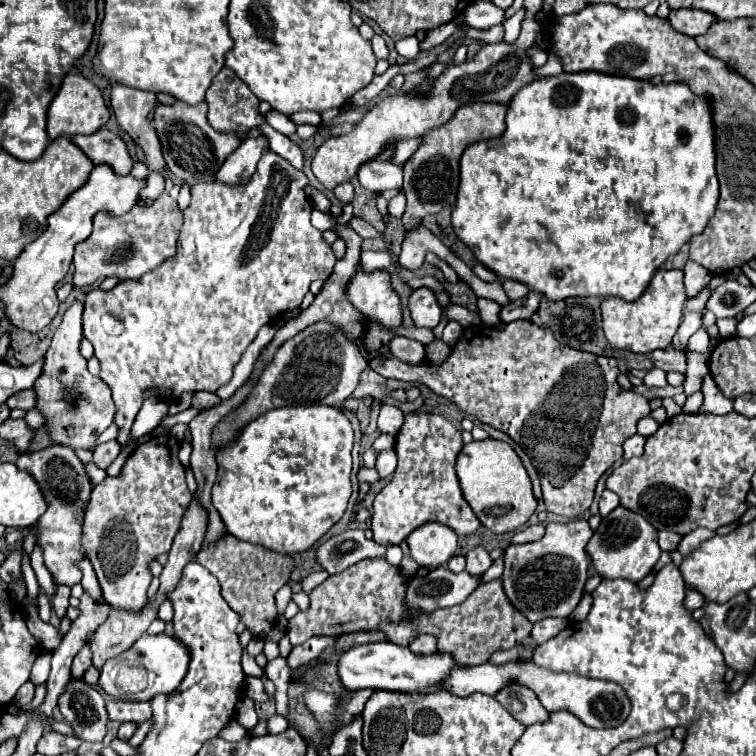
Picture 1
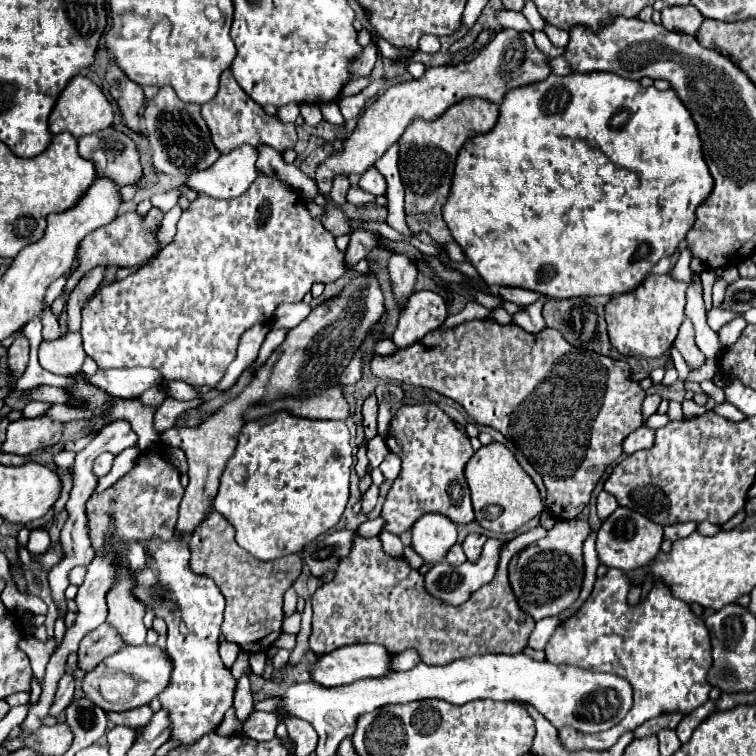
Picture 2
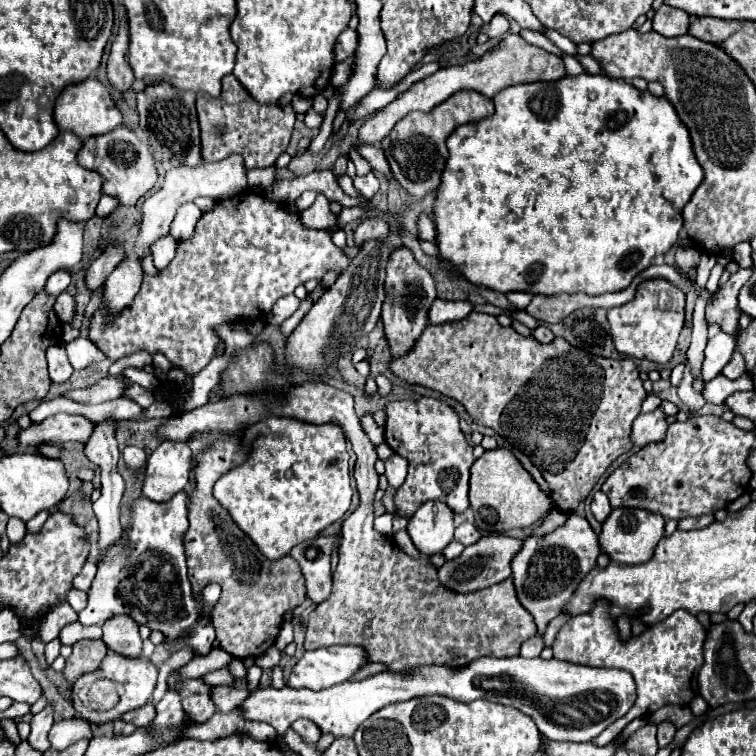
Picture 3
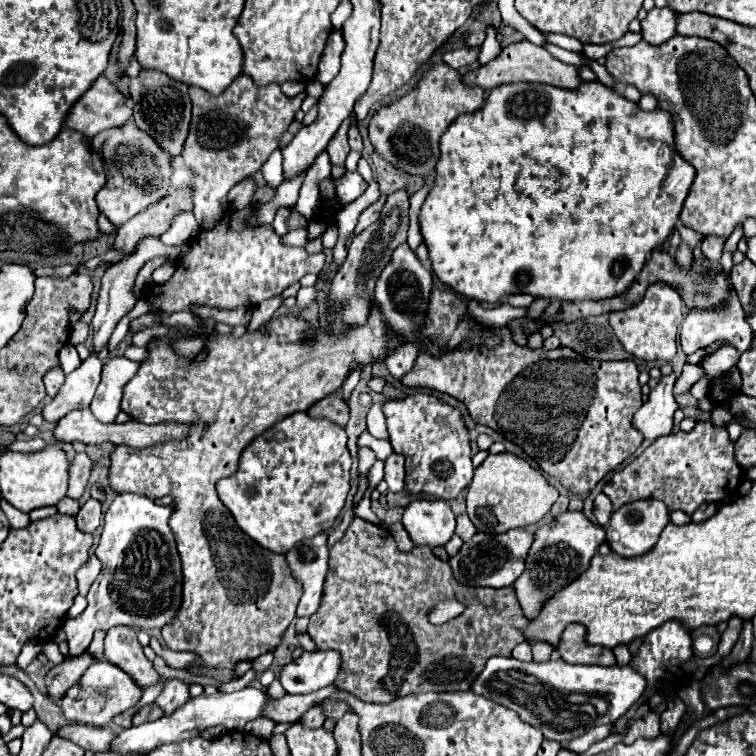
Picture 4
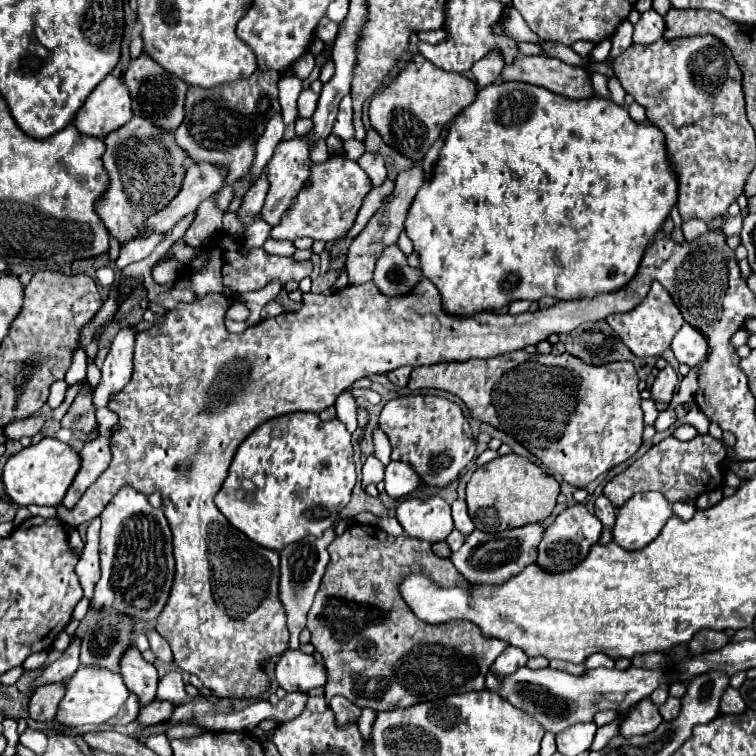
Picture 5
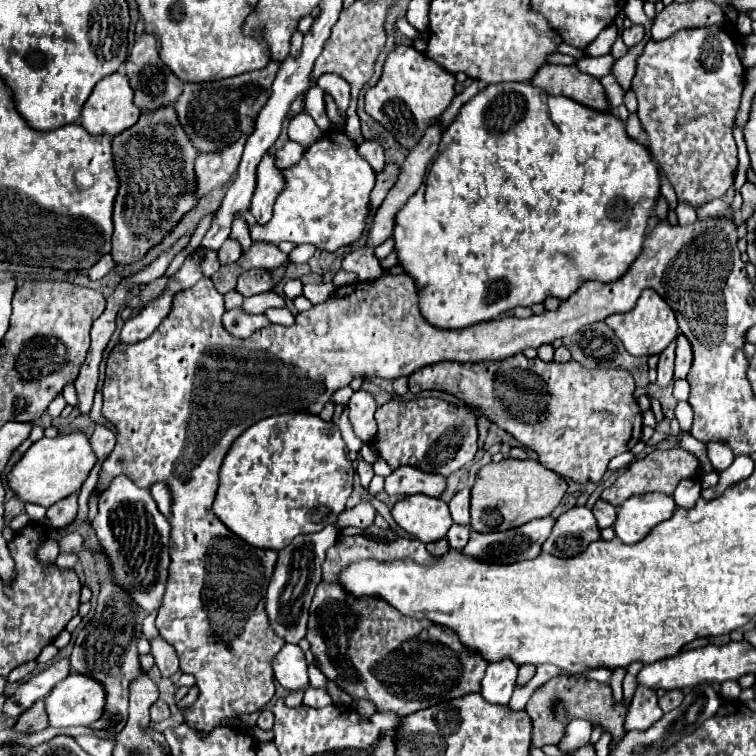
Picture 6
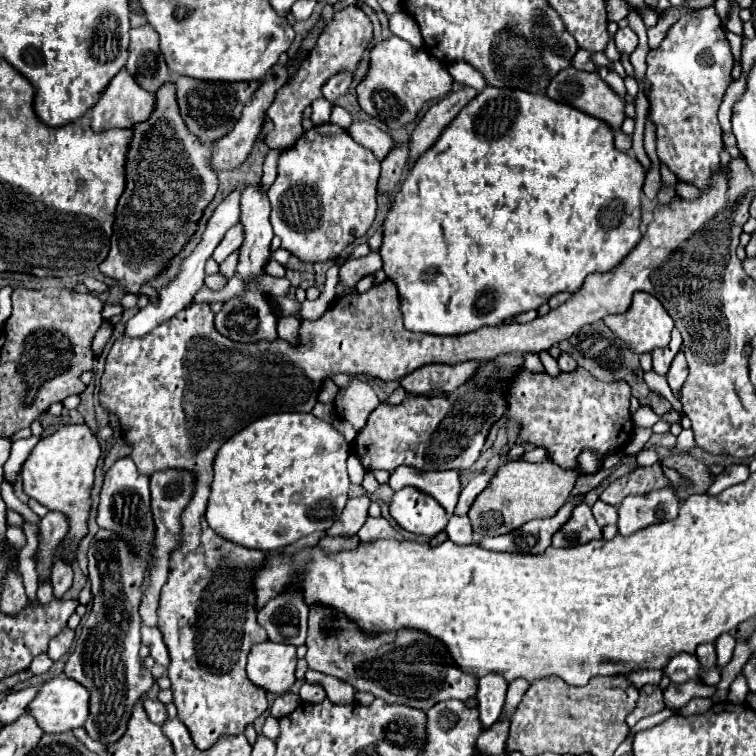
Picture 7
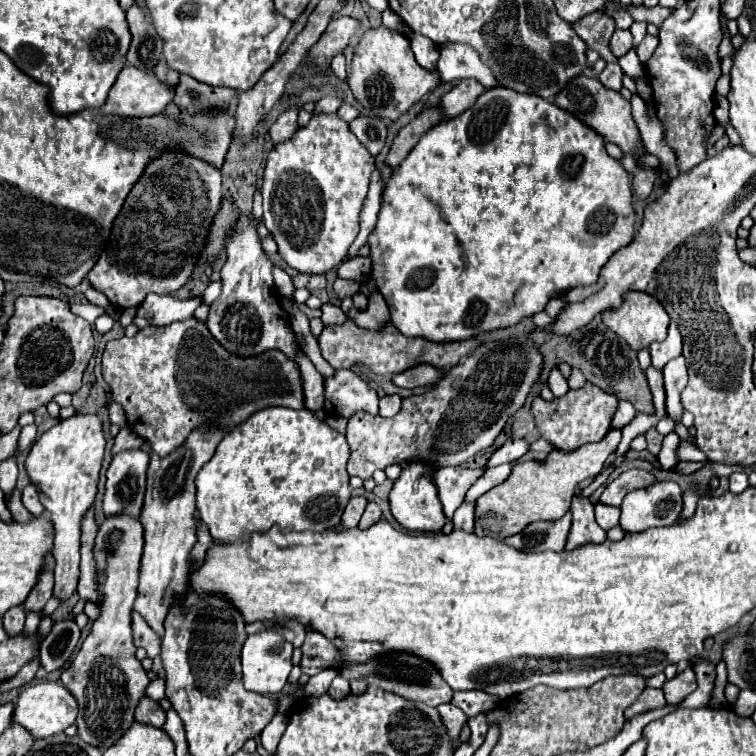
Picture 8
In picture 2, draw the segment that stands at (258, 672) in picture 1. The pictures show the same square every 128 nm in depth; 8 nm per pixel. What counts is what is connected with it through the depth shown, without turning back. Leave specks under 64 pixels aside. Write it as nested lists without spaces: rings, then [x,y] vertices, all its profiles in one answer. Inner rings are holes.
[[[240,652],[240,656],[236,658],[236,662],[232,664],[230,672],[232,672],[232,676],[234,676],[236,680],[238,680],[240,676],[244,676],[244,674],[250,674],[250,664],[248,664],[248,654],[246,654],[246,652]]]

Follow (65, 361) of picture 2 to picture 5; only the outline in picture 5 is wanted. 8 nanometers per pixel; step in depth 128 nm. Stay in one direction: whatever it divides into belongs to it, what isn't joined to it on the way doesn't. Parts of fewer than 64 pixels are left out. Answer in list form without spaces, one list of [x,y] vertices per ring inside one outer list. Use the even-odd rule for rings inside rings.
[[[60,380],[60,382],[52,384],[52,388],[50,388],[50,398],[48,398],[48,404],[50,404],[50,408],[52,408],[52,410],[54,410],[54,408],[58,408],[58,406],[62,404],[66,388],[68,388],[68,384],[66,384],[64,380]]]

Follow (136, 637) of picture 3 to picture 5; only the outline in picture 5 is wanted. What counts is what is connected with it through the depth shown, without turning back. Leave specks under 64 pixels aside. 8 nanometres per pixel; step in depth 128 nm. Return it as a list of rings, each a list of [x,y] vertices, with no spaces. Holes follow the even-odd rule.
[[[136,646],[128,648],[124,654],[124,660],[120,662],[122,678],[126,688],[138,696],[140,708],[148,706],[156,698],[156,686],[158,686],[158,672],[152,664],[148,664]]]

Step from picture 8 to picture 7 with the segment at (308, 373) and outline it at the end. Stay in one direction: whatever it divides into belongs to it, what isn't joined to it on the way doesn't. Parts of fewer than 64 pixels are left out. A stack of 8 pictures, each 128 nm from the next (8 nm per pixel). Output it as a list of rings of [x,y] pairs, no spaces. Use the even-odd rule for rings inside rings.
[[[282,316],[278,322],[278,336],[292,346],[300,344],[300,318],[296,316]],[[324,380],[324,382],[322,382],[322,390],[320,390],[318,400],[320,400],[320,402],[334,402],[336,392],[338,392],[338,386],[336,386],[332,380]]]

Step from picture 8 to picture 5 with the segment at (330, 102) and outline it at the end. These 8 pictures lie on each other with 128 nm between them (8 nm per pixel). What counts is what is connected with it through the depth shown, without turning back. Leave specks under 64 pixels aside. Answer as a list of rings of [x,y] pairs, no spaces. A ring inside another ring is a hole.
[[[304,88],[298,96],[298,118],[312,118],[318,104],[318,94],[314,94],[310,88]]]

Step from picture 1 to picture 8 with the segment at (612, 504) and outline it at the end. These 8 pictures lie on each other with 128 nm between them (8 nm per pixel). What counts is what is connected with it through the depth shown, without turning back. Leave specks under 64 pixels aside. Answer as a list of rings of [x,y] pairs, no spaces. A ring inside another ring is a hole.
[[[596,504],[596,522],[600,524],[600,528],[610,530],[614,526],[618,526],[618,518],[620,518],[620,508],[614,506],[604,506],[604,504]]]

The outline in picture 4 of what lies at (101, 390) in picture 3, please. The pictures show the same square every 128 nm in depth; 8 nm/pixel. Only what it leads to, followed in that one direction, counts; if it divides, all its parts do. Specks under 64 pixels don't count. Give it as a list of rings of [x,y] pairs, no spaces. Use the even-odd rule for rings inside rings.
[[[372,302],[372,310],[368,314],[366,324],[362,326],[346,326],[340,334],[330,334],[326,330],[312,332],[310,326],[296,316],[272,318],[256,332],[246,332],[240,338],[232,334],[214,332],[216,322],[212,318],[202,318],[202,326],[198,330],[190,330],[186,326],[174,326],[166,338],[156,338],[156,344],[148,342],[148,358],[142,360],[136,376],[123,388],[122,411],[130,418],[142,424],[162,424],[162,422],[180,422],[188,424],[190,432],[184,440],[168,440],[162,444],[154,444],[150,448],[132,448],[132,446],[116,446],[110,454],[108,468],[108,486],[116,492],[138,492],[140,484],[162,484],[168,480],[170,496],[172,496],[172,516],[170,528],[174,532],[180,560],[182,560],[182,604],[176,612],[174,620],[162,628],[162,638],[170,650],[178,652],[194,652],[200,656],[198,664],[188,664],[186,670],[190,674],[210,676],[220,682],[230,682],[236,676],[234,668],[242,660],[254,660],[260,654],[274,652],[286,628],[296,616],[296,604],[302,596],[300,584],[292,580],[288,572],[288,562],[282,554],[274,554],[256,544],[250,536],[246,536],[234,522],[228,508],[220,502],[216,494],[216,482],[220,478],[232,476],[238,468],[238,460],[242,450],[270,426],[280,422],[282,418],[306,410],[318,400],[336,394],[336,390],[344,384],[346,376],[354,366],[366,366],[374,362],[384,362],[390,352],[400,346],[400,336],[394,334],[376,302]],[[180,336],[202,336],[208,338],[204,346],[206,358],[182,358],[172,350],[172,342]],[[140,462],[140,464],[138,464]],[[136,472],[142,472],[138,478]],[[270,568],[270,572],[268,572]]]

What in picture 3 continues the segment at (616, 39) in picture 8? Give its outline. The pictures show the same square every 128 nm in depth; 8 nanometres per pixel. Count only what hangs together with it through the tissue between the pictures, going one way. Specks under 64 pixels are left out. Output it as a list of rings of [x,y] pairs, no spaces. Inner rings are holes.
[[[662,4],[652,18],[652,30],[662,36],[682,36],[688,32],[688,24],[690,16],[686,12],[680,12],[666,4]]]

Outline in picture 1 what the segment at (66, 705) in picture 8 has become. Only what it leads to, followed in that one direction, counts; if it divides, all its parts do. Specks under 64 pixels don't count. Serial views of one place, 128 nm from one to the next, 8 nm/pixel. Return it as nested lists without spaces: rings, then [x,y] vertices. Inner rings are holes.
[[[140,636],[126,652],[108,660],[100,672],[98,688],[126,702],[148,702],[156,694],[174,692],[188,670],[188,650],[174,636]],[[134,670],[134,672],[132,672]]]

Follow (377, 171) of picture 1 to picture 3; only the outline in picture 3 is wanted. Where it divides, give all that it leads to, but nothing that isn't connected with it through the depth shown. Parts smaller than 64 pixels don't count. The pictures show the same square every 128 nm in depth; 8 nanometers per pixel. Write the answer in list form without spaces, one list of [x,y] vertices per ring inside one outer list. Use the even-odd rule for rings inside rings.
[[[370,172],[368,176],[356,176],[354,178],[354,188],[356,188],[356,192],[360,194],[360,196],[366,196],[366,198],[370,198],[370,196],[374,196],[376,192],[378,192],[378,180],[376,180],[376,176]]]

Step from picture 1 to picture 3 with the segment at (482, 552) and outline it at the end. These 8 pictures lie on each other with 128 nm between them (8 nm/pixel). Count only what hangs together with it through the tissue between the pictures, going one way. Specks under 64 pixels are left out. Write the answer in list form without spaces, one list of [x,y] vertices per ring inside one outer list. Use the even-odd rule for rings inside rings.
[[[464,522],[464,524],[460,524],[460,526],[456,528],[454,538],[456,538],[458,542],[462,542],[464,546],[468,546],[468,544],[474,544],[474,542],[480,538],[480,530],[478,530],[474,524]]]

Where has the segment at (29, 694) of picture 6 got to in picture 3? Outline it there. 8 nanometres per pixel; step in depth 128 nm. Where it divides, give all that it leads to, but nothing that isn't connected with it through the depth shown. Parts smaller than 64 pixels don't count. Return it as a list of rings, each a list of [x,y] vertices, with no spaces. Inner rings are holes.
[[[178,492],[172,500],[166,504],[156,504],[144,496],[136,498],[130,506],[130,524],[124,530],[124,538],[130,544],[130,550],[124,550],[122,544],[110,546],[108,550],[102,550],[100,564],[96,578],[92,582],[92,588],[88,590],[88,606],[78,614],[78,622],[82,626],[92,626],[92,624],[104,624],[112,616],[126,614],[132,616],[134,622],[140,626],[146,624],[150,630],[162,630],[166,638],[172,640],[172,650],[176,652],[180,648],[192,648],[196,654],[208,654],[212,650],[214,642],[214,628],[208,620],[208,616],[202,616],[202,610],[210,610],[216,600],[220,598],[220,586],[218,584],[208,584],[202,592],[202,600],[194,600],[192,588],[186,576],[186,556],[184,556],[184,532],[188,530],[188,508],[186,508],[186,494]]]

